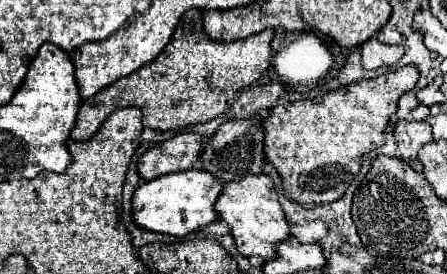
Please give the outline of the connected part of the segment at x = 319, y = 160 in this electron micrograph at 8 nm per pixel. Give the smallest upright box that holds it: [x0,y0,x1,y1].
[263,65,419,207]

